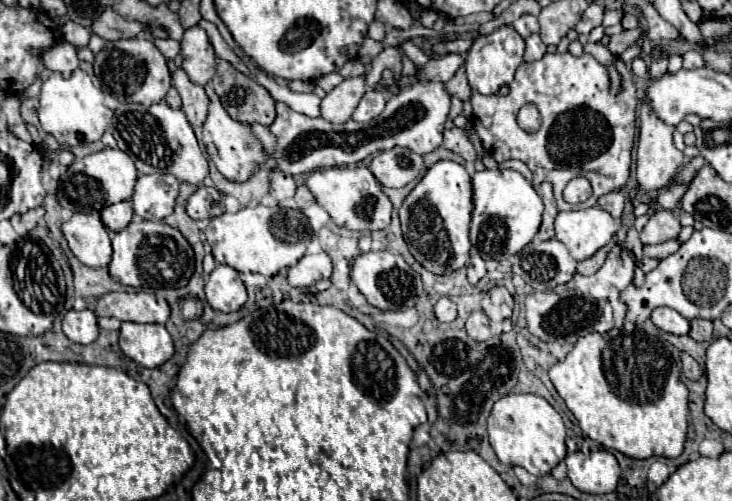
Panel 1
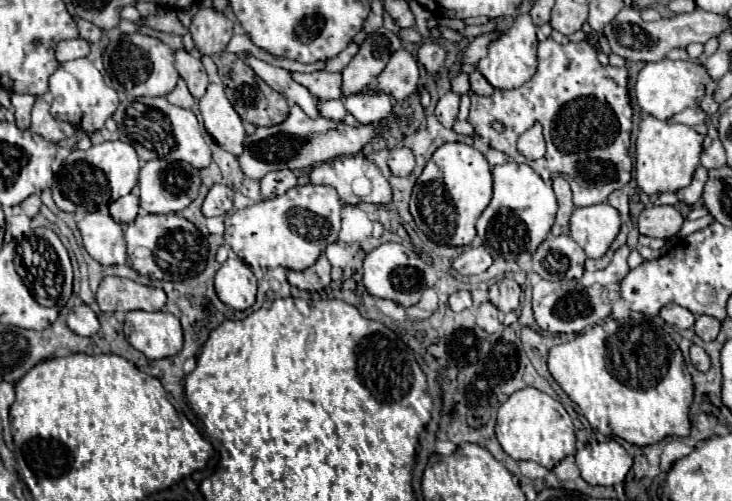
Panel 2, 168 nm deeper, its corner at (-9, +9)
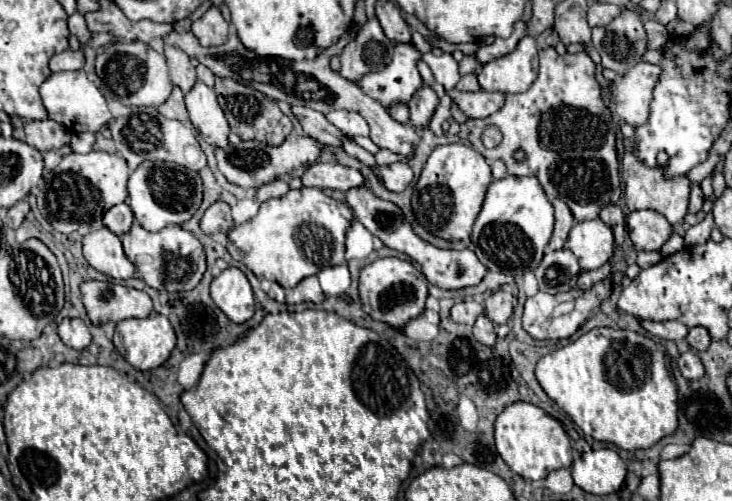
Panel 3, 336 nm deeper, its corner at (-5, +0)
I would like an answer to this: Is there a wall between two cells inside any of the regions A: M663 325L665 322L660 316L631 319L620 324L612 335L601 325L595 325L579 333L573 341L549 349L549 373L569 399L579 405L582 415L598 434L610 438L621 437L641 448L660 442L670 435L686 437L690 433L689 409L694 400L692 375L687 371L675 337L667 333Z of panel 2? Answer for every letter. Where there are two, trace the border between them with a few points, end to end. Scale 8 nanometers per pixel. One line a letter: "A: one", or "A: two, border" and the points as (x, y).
A: one

